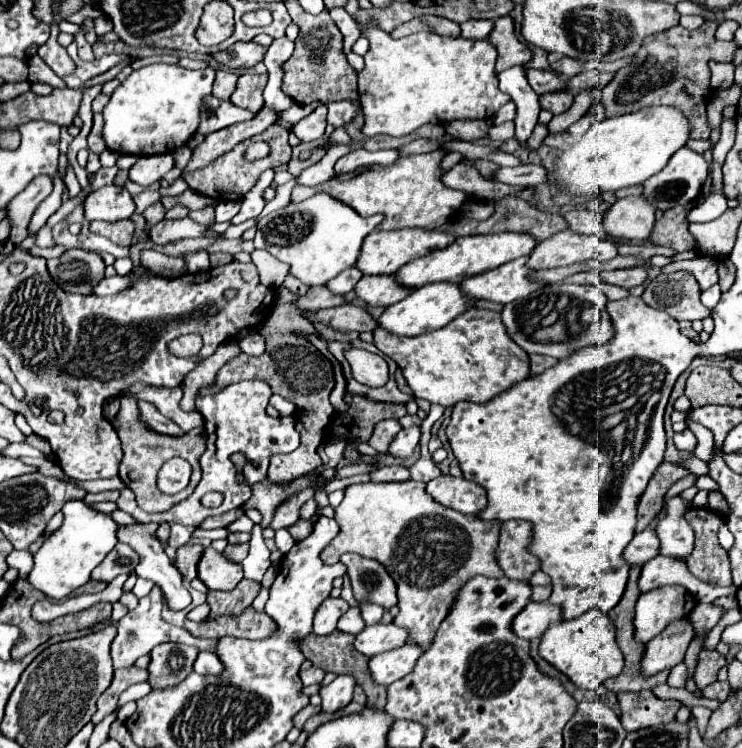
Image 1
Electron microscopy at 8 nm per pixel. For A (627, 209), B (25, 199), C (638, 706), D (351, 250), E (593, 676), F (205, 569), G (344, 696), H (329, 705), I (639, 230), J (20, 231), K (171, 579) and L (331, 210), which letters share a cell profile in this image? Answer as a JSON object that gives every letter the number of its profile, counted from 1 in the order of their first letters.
{"A":1,"B":2,"C":3,"D":4,"E":5,"F":6,"G":7,"H":7,"I":1,"J":2,"K":8,"L":4}

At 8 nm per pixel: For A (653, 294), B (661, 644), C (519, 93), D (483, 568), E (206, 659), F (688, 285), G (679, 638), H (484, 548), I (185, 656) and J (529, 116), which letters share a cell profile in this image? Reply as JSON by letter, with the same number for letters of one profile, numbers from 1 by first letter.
{"A":1,"B":2,"C":3,"D":4,"E":5,"F":1,"G":2,"H":4,"I":6,"J":3}

